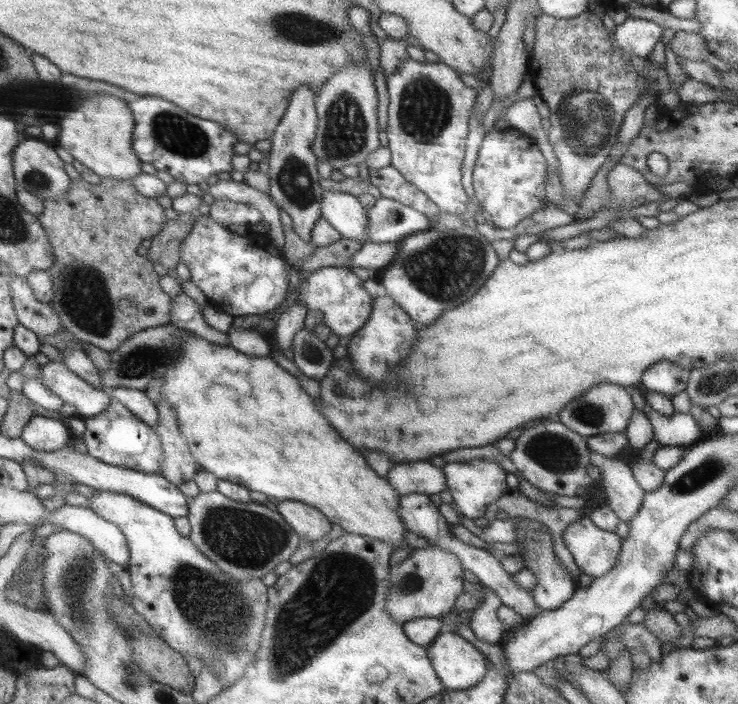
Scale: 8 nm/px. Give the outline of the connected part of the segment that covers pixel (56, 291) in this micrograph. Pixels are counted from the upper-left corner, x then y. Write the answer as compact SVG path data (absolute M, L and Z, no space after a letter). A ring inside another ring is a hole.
M102 178L95 184L77 179L71 180L65 195L44 200L43 211L37 217L53 254L53 263L47 270L53 284L49 303L64 330L81 342L110 353L132 334L169 323L171 297L161 290L159 275L153 270L151 261L135 252L139 242L153 238L165 225L163 208L155 198L139 194L129 179Z

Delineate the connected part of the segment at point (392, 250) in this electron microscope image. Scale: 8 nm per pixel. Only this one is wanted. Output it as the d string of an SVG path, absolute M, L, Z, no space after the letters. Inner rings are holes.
M367 242L361 244L351 257L347 268L354 270L374 271L382 266L387 266L397 253L397 243L395 242Z

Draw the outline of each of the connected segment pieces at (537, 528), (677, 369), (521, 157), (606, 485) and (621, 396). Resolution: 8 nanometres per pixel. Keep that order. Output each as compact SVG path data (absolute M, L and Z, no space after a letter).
M515 517L515 542L521 547L521 551L515 554L523 562L523 568L529 569L529 572L536 576L537 583L530 590L533 596L533 602L539 606L539 609L547 610L557 608L565 602L577 589L576 580L571 578L569 572L561 565L561 562L553 553L553 540L547 527L541 522L531 520L527 517Z
M662 360L651 364L640 377L640 385L649 392L657 392L668 398L682 392L687 385L690 370L673 362Z
M512 127L503 130L492 128L485 133L477 150L477 159L472 171L472 188L480 208L491 216L490 224L507 230L541 207L539 198L545 196L546 176L542 152L531 136Z
M591 453L591 463L599 469L599 479L605 492L607 507L617 515L618 521L631 521L633 515L638 512L644 496L644 490L637 484L631 469L623 460L615 457L603 457Z
M597 384L565 404L554 418L582 438L587 438L599 434L623 432L629 423L633 410L634 407L627 388L617 384Z

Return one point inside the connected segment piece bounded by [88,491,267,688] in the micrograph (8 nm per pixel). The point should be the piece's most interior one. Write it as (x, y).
(178, 591)

